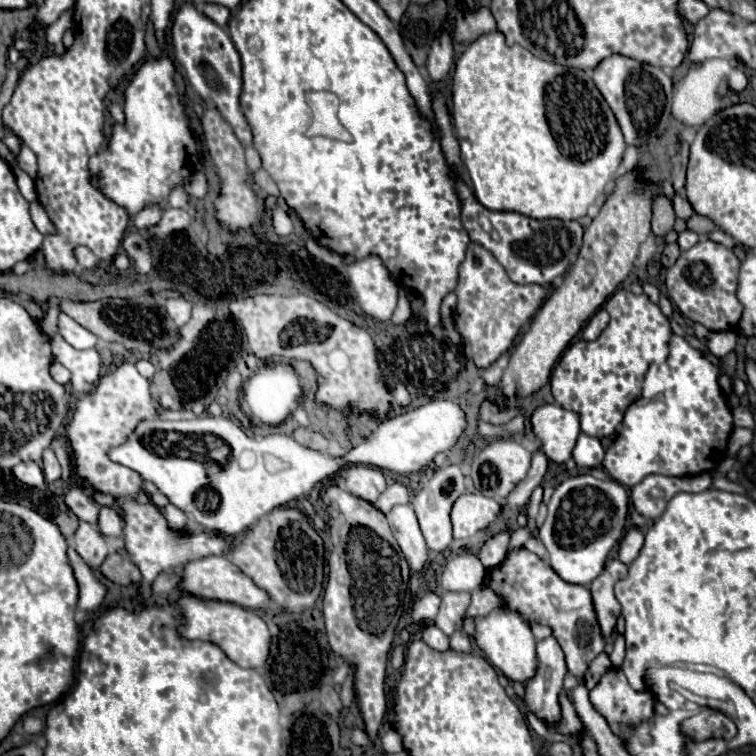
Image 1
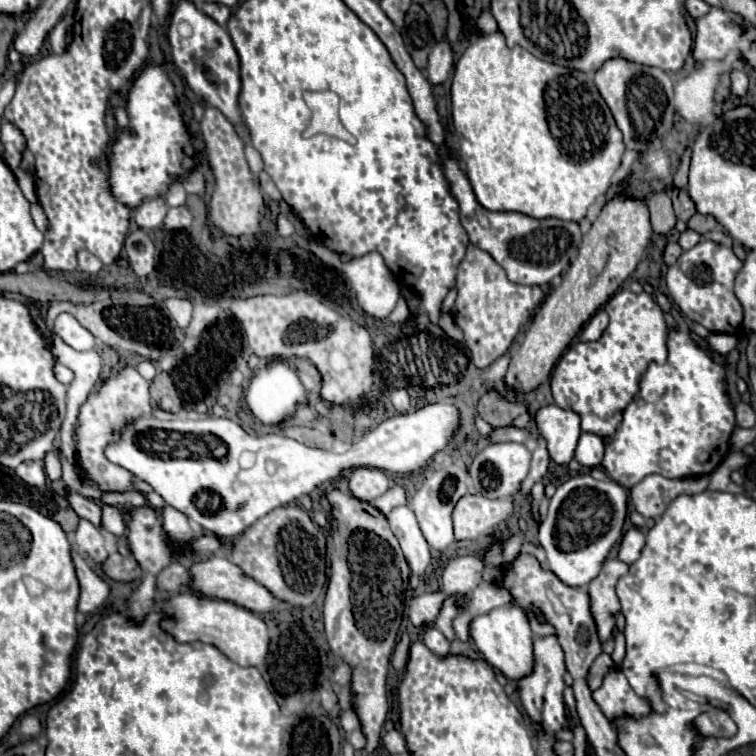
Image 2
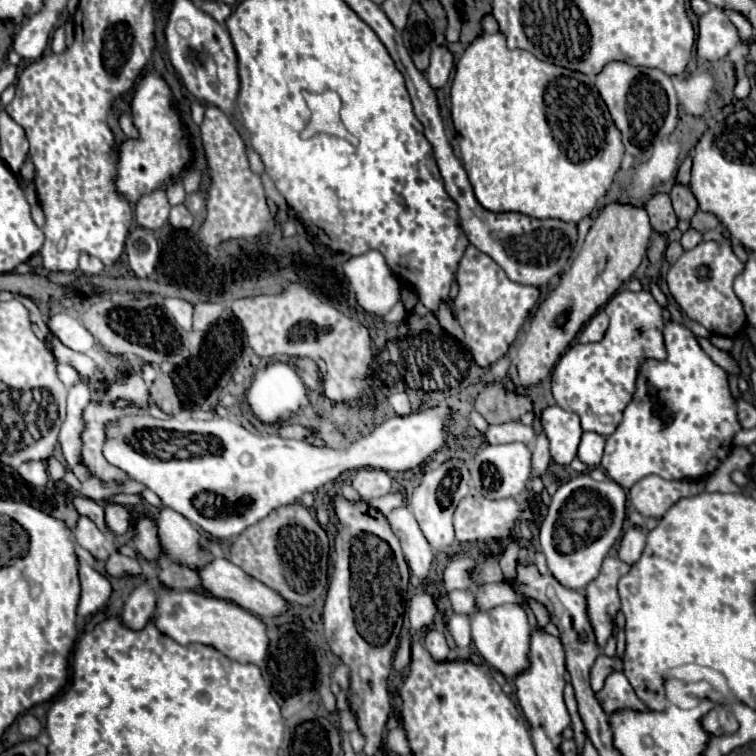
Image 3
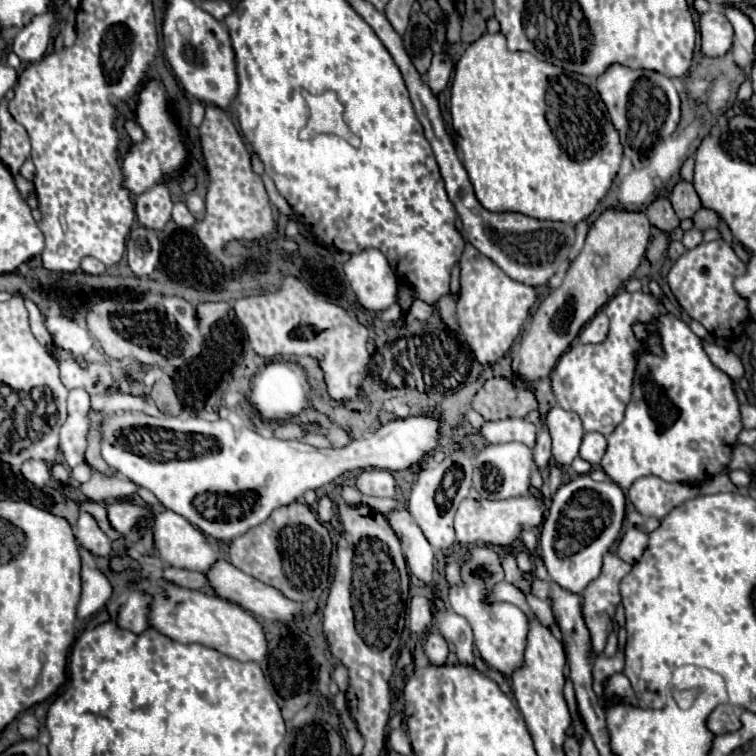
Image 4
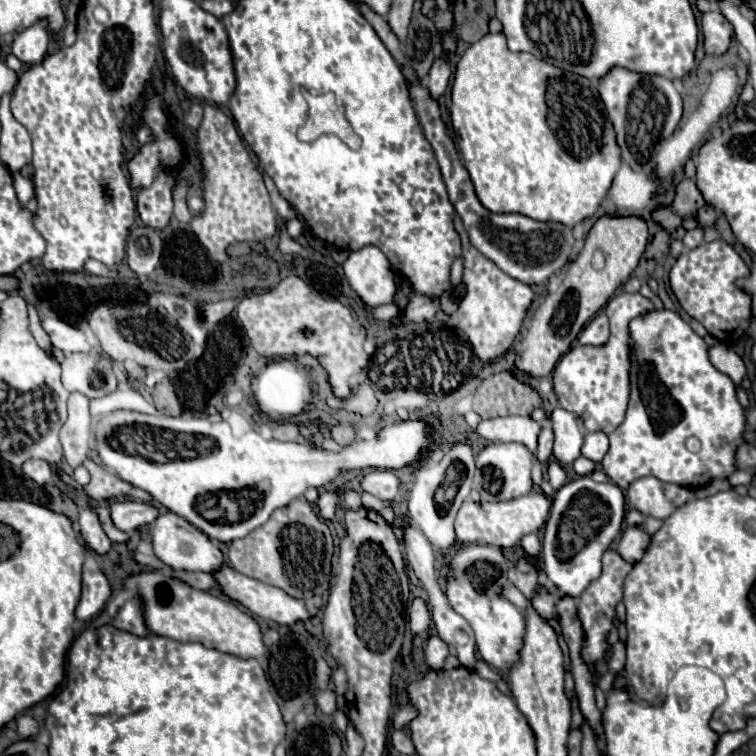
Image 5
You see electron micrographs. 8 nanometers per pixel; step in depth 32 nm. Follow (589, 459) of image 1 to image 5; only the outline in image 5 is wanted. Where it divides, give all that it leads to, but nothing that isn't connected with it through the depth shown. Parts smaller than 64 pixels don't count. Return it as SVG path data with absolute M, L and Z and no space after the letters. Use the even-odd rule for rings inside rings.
M590 432L584 436L582 444L582 456L592 460L594 464L600 464L604 454L608 452L608 436L602 432Z

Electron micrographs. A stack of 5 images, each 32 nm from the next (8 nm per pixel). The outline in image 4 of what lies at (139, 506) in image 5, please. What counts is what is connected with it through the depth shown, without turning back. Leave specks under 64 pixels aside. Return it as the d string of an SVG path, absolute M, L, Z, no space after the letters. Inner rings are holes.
M112 502L108 504L108 520L110 526L118 534L128 534L130 528L136 528L144 520L152 520L152 512L146 506L134 502Z

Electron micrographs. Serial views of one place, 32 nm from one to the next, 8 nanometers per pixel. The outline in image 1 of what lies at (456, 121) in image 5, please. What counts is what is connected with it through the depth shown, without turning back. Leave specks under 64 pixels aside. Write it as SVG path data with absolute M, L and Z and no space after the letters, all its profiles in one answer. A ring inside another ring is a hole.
M502 32L482 34L458 58L452 78L452 104L462 162L476 200L488 210L518 212L538 220L578 220L606 192L626 150L620 124L590 74L540 60L522 46L506 46Z

